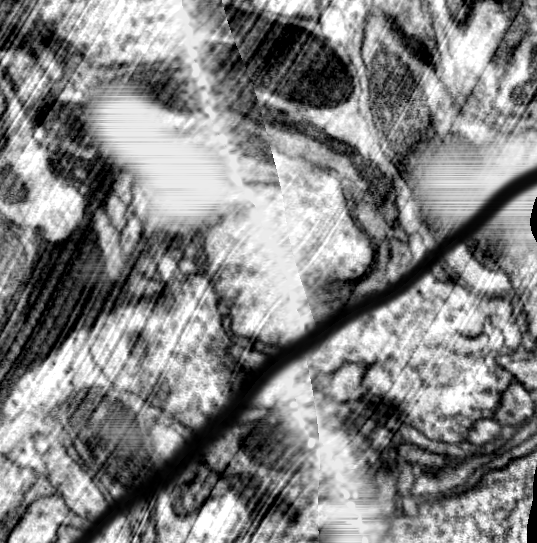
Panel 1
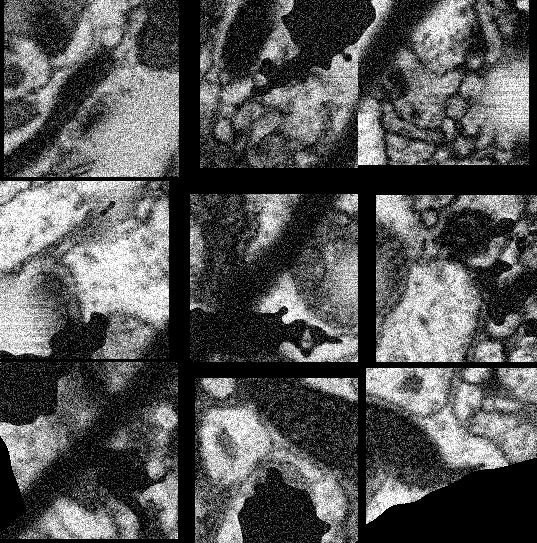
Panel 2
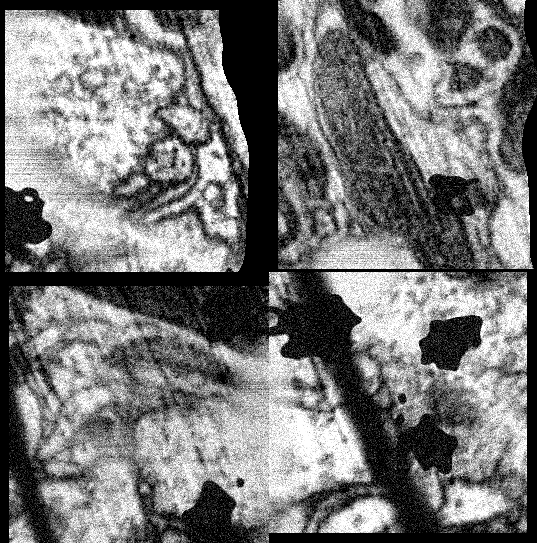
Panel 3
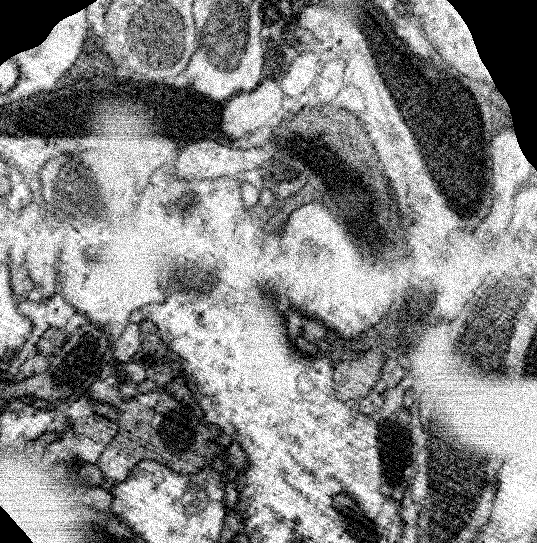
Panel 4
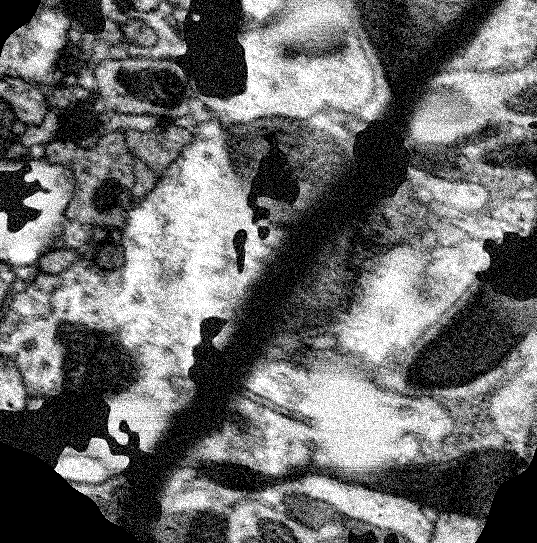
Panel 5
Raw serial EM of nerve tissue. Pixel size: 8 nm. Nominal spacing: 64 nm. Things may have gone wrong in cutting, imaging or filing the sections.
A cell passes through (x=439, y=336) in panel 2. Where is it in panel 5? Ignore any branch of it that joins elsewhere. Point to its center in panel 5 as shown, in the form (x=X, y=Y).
(x=313, y=58)

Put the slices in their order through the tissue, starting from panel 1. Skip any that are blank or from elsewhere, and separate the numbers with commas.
1, 3, 4, 5, 2

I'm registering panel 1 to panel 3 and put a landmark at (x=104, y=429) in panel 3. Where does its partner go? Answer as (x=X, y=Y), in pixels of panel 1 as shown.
(x=178, y=244)

